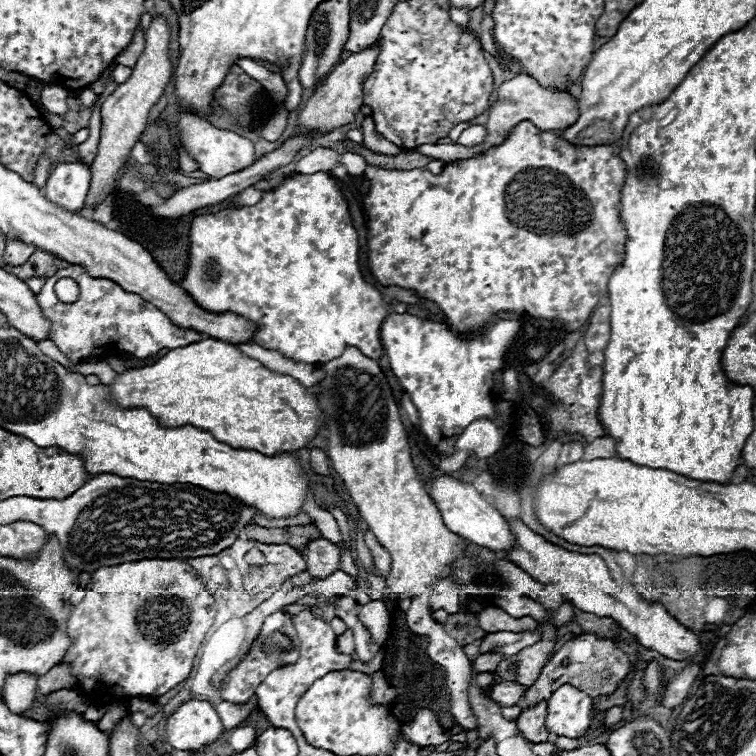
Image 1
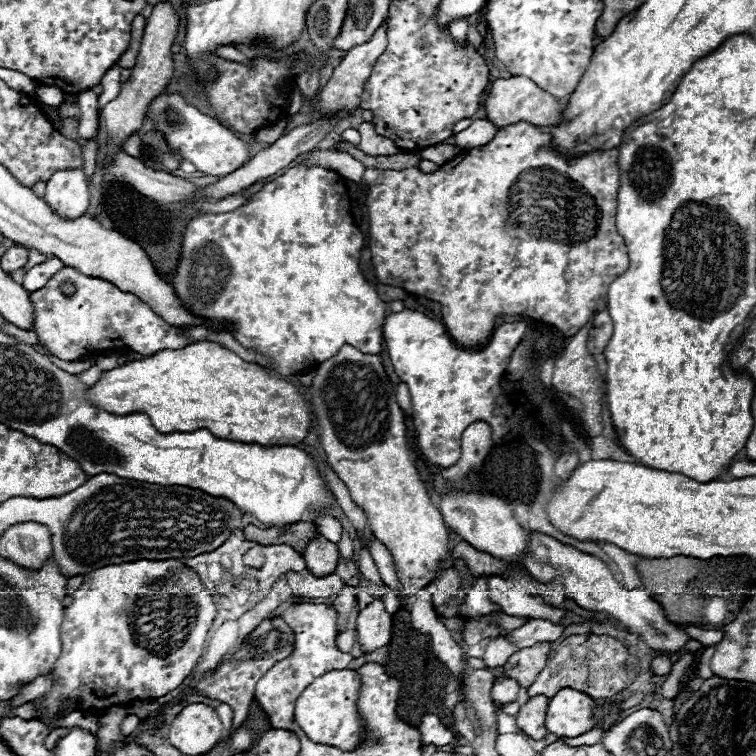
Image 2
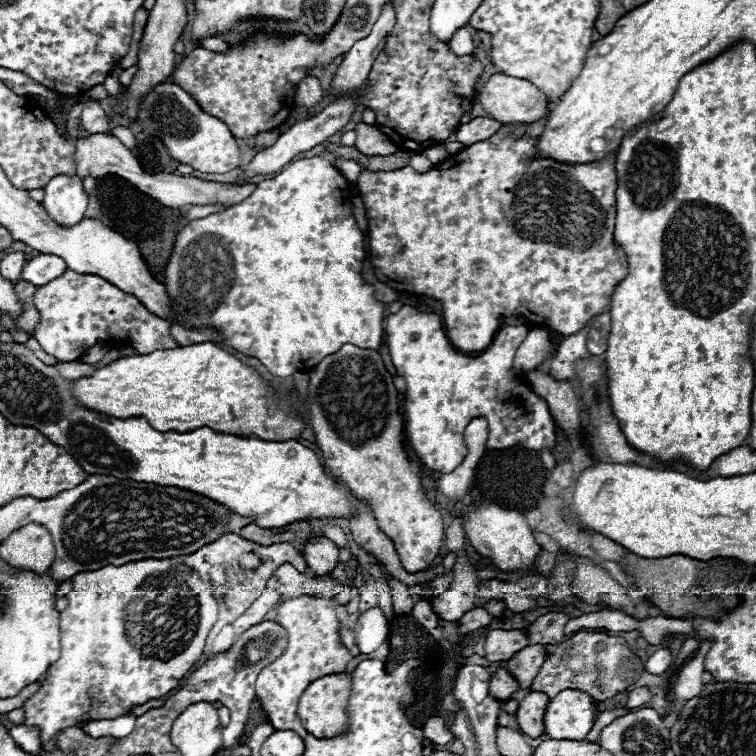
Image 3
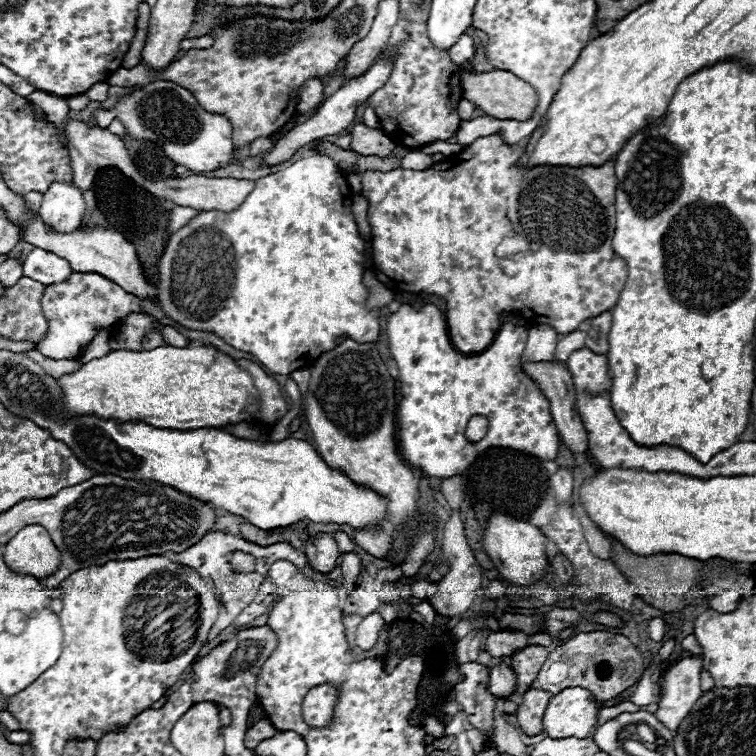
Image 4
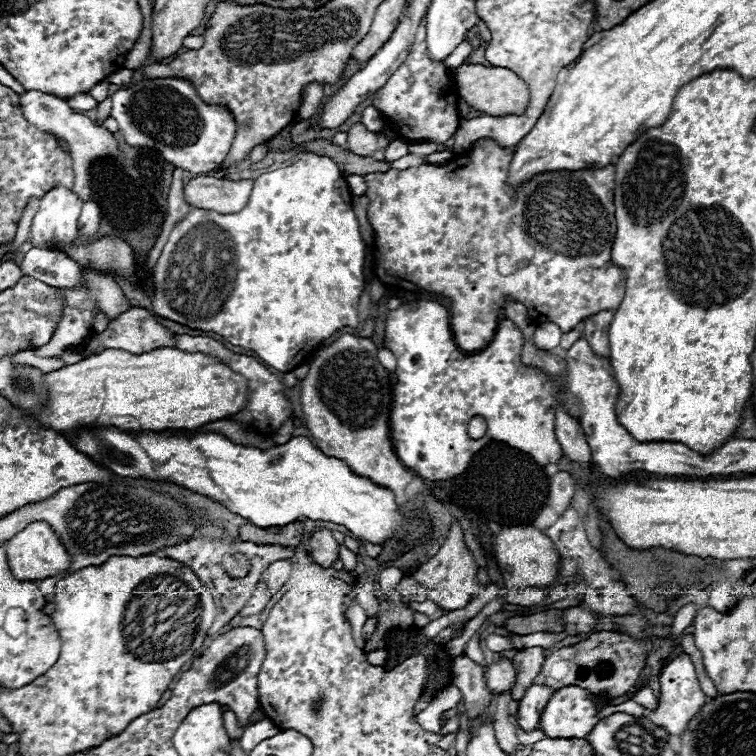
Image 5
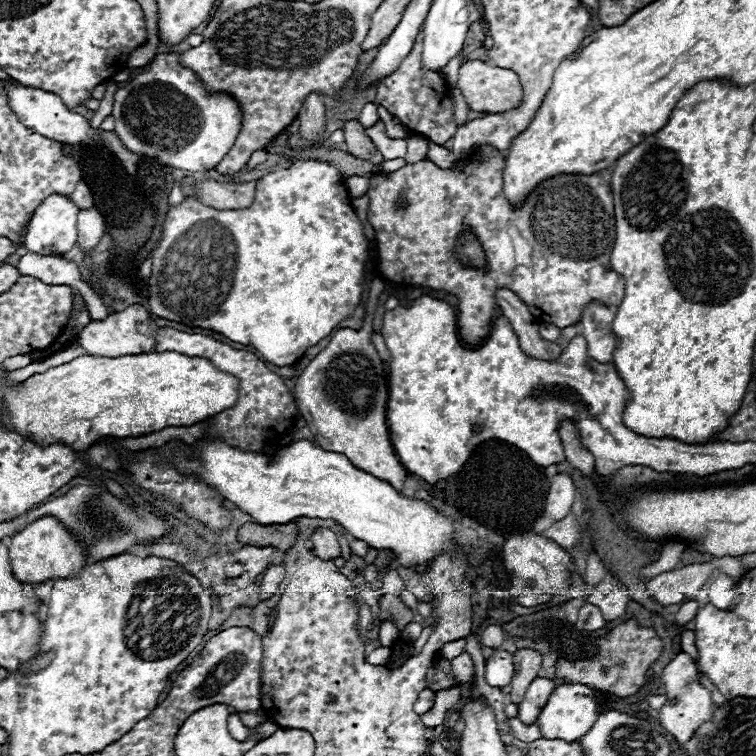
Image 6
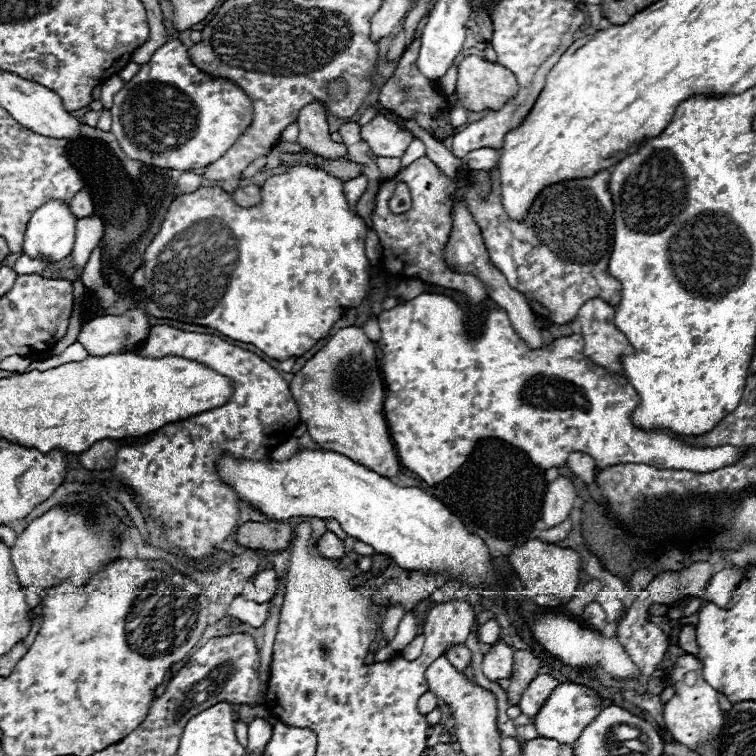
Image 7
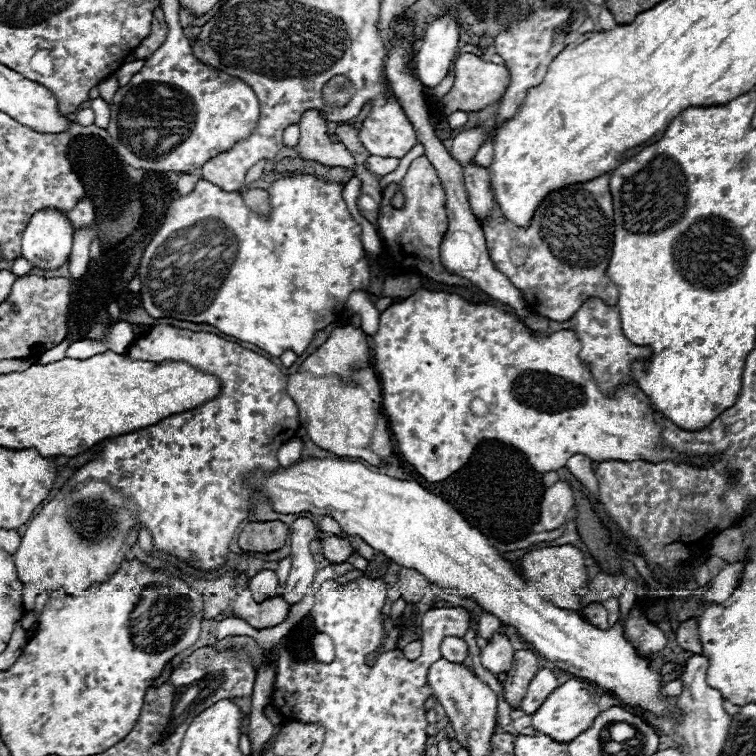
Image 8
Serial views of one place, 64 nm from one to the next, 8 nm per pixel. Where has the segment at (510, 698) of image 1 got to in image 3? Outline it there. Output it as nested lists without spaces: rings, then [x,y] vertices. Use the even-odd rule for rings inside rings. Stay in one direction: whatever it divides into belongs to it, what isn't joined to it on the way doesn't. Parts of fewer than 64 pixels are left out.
[[[498,668],[490,678],[490,696],[496,700],[510,700],[514,692],[518,692],[516,678],[506,668]]]

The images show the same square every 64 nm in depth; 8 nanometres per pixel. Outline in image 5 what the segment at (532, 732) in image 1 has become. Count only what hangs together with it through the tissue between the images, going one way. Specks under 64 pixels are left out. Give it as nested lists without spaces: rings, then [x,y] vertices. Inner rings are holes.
[[[532,684],[518,704],[518,724],[524,730],[536,730],[540,714],[552,696],[552,688],[544,684]]]

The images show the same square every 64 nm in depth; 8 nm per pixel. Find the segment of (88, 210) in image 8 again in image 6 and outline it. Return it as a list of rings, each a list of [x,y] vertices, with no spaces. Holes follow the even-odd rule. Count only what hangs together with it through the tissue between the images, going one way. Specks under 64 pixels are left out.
[[[80,182],[80,184],[76,186],[76,190],[72,192],[70,200],[78,206],[78,210],[88,210],[88,208],[94,206],[94,200],[92,200],[92,194],[90,194],[90,188],[88,188],[84,182]]]

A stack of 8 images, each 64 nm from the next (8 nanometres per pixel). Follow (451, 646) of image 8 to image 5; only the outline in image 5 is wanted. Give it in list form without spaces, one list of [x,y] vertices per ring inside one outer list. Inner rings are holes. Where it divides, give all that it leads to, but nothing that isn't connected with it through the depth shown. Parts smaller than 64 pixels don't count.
[[[456,656],[452,662],[452,684],[460,688],[468,718],[488,718],[490,690],[482,668],[468,656]]]

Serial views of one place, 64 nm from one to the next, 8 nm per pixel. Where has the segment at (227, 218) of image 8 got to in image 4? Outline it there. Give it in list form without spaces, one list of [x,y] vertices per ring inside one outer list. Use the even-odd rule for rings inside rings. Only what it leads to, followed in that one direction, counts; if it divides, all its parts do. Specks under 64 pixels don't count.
[[[310,154],[280,172],[258,178],[256,188],[250,192],[250,196],[238,210],[234,210],[234,212],[218,212],[218,210],[200,212],[186,226],[182,226],[174,234],[170,234],[164,254],[158,262],[158,298],[156,298],[156,302],[158,302],[160,310],[190,330],[204,330],[204,332],[218,334],[236,350],[244,350],[244,352],[256,356],[258,362],[264,364],[272,374],[284,374],[284,376],[292,374],[294,370],[308,368],[322,352],[332,350],[338,344],[338,340],[336,340],[338,336],[350,336],[352,340],[356,340],[360,344],[376,342],[378,334],[380,334],[378,310],[366,310],[366,306],[364,306],[366,296],[368,296],[368,290],[362,284],[364,240],[358,232],[350,204],[352,204],[352,194],[350,194],[350,186],[346,182],[344,172],[338,168],[338,164],[332,158],[328,158],[324,154]],[[216,230],[226,238],[226,242],[218,244]]]

